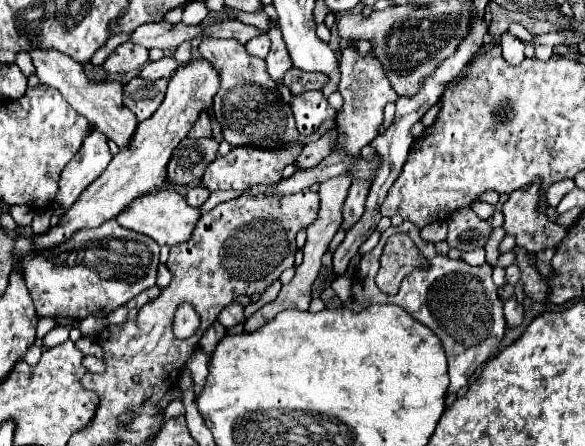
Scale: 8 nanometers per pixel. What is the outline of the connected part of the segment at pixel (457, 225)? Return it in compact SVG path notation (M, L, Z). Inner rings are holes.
M462 208L448 220L448 244L458 250L484 248L492 230L488 220L478 218L470 208Z

